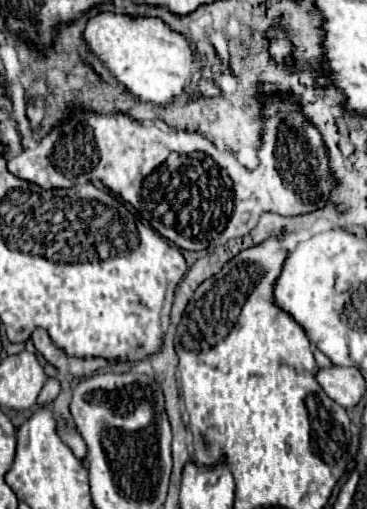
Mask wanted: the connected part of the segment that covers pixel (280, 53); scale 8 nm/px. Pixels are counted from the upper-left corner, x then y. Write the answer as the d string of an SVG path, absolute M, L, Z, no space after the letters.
M276 29L276 33L274 33L274 31L268 31L268 35L272 37L272 43L270 43L270 55L272 55L274 59L282 61L282 63L288 63L286 57L292 53L292 45L284 39L282 29Z

